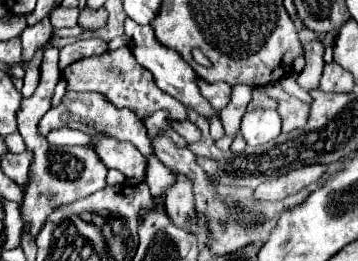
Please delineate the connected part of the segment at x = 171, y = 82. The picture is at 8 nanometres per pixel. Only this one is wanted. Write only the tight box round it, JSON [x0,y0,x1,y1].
[124,19,216,119]

